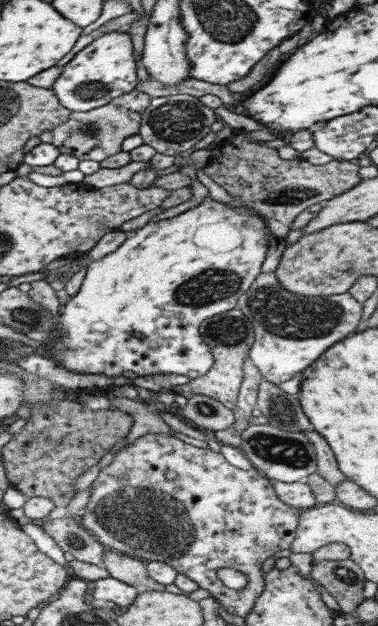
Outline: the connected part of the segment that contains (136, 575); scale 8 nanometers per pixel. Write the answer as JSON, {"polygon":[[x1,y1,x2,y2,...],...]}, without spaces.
{"polygon":[[114,550,102,555,101,567,108,572,108,576,126,585,131,585,138,591,161,591,161,586,153,586,152,580,147,576,144,561,131,559]]}

